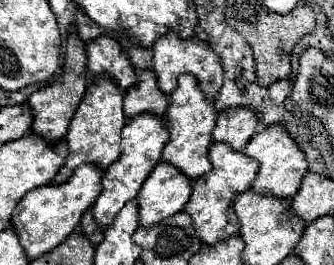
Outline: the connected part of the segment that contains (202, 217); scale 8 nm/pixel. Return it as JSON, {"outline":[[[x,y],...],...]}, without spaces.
{"outline":[[[212,143],[208,159],[212,163],[212,171],[204,173],[200,179],[192,183],[192,197],[186,203],[184,213],[192,217],[192,227],[196,229],[200,241],[204,245],[216,245],[238,233],[238,221],[232,211],[234,199],[252,185],[252,179],[256,179],[258,163],[244,157],[244,153],[234,151],[226,143]]]}

